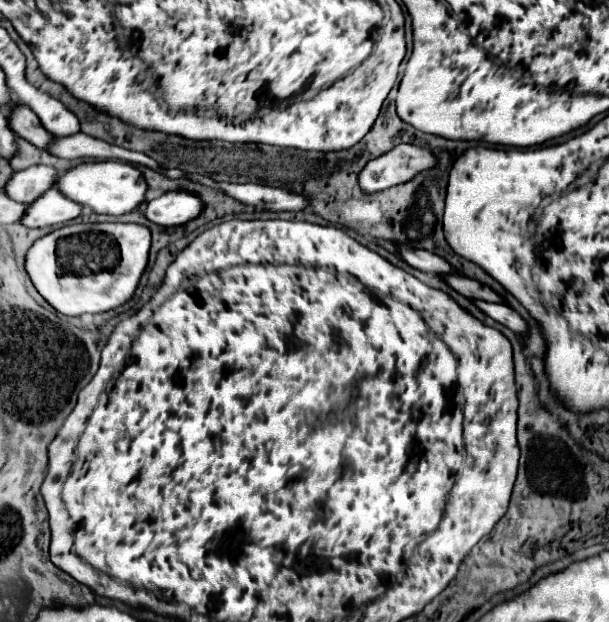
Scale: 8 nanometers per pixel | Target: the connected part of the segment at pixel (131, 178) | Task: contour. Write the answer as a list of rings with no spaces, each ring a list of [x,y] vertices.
[[[92,162],[92,164],[80,164],[66,174],[60,176],[56,182],[56,188],[64,192],[70,200],[78,200],[82,206],[88,206],[96,210],[98,214],[110,214],[110,216],[122,216],[138,210],[148,202],[148,182],[144,180],[142,172],[126,162]]]

